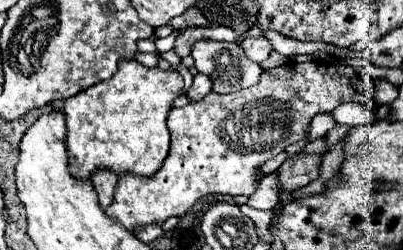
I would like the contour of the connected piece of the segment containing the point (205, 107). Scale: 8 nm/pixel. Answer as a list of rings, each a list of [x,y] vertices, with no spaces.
[[[286,63],[282,67],[274,67],[262,71],[260,81],[254,87],[240,89],[230,95],[208,93],[204,99],[196,103],[188,103],[186,107],[172,107],[168,113],[168,131],[172,135],[170,153],[164,159],[164,165],[152,177],[120,177],[120,183],[114,193],[114,201],[106,207],[106,213],[118,219],[126,229],[134,229],[136,225],[164,223],[168,217],[184,215],[198,199],[214,193],[222,195],[252,195],[258,187],[256,169],[282,153],[288,145],[308,139],[308,127],[314,115],[332,113],[342,103],[364,103],[370,111],[376,111],[378,103],[374,97],[374,81],[364,75],[364,79],[352,67],[340,63]]]

